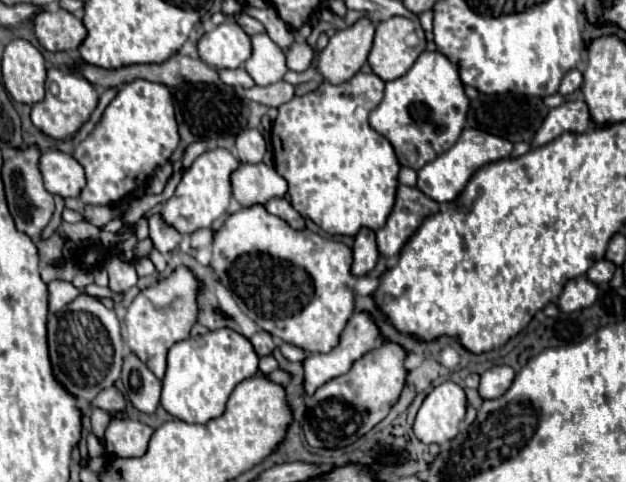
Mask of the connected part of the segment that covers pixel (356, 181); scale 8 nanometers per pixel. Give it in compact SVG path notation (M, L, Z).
M358 72L354 78L338 86L322 82L318 92L296 96L278 108L278 118L272 126L274 166L288 182L292 206L332 236L356 236L360 228L378 230L386 224L386 218L394 206L400 164L390 142L386 142L386 138L382 138L382 134L372 130L368 124L370 112L382 102L382 98L384 82L376 74Z

